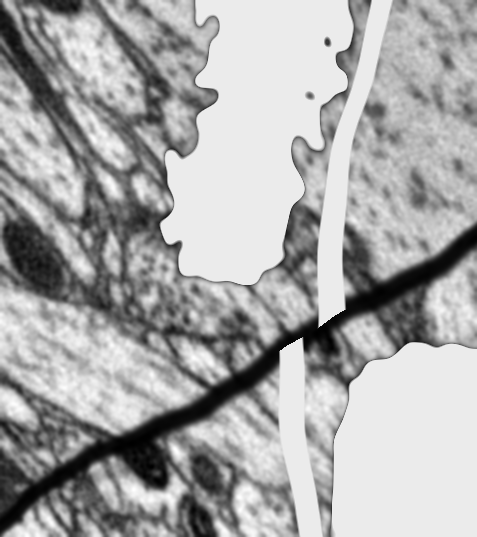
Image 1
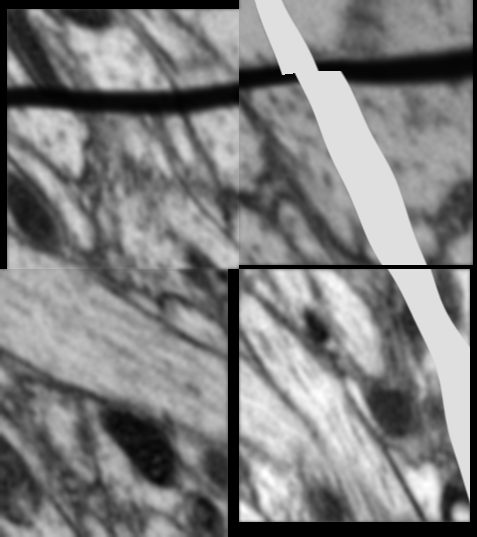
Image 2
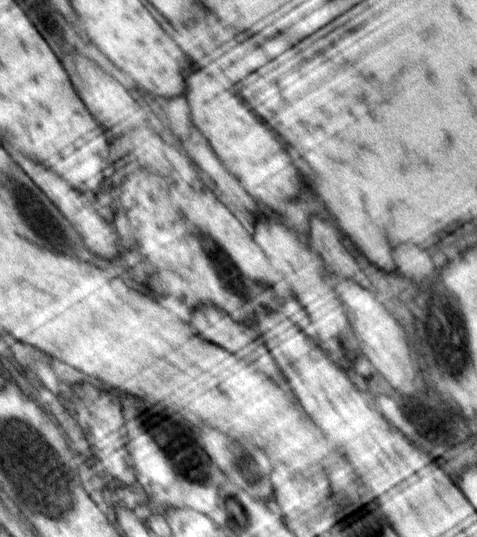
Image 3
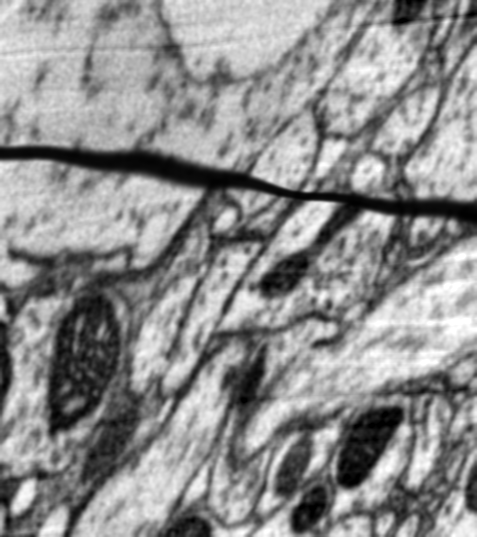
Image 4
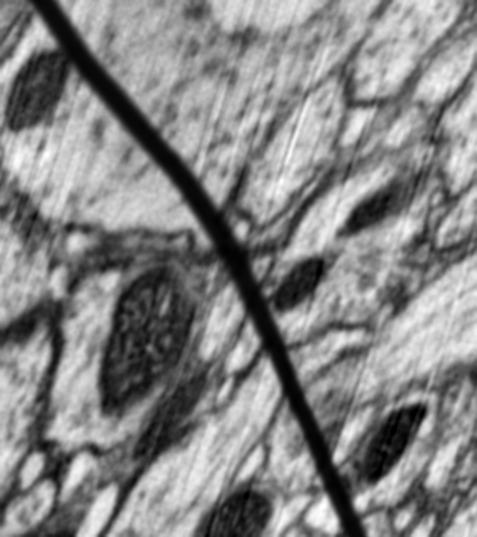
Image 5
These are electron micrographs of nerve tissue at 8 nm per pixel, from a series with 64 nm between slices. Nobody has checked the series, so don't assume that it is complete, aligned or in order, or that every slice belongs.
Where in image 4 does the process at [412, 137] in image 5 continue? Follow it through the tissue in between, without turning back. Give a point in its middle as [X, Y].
[369, 170]

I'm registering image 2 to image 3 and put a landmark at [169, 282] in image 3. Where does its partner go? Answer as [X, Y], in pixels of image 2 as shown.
[130, 273]

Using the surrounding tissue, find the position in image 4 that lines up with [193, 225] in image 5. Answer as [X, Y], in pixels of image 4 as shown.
[130, 240]

